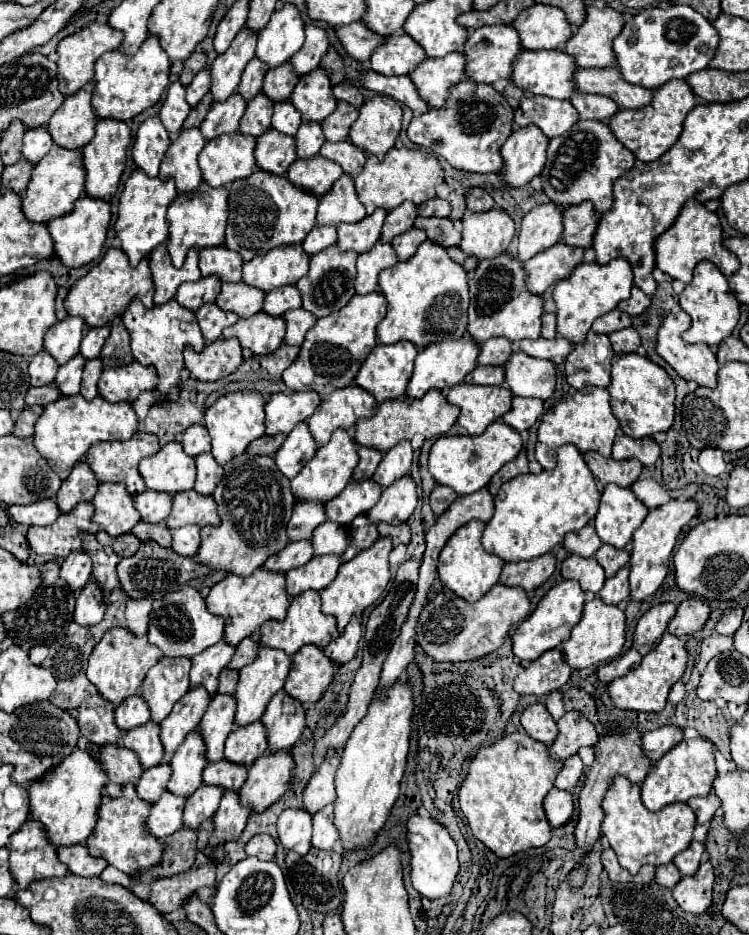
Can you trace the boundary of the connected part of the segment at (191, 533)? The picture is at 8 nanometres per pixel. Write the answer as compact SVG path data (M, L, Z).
M185 525L173 529L173 549L183 557L195 557L201 545L201 527L199 525Z

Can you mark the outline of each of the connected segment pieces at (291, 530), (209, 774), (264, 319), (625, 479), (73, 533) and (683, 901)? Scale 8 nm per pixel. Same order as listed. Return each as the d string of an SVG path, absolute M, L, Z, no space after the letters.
M295 501L293 515L287 525L289 541L311 539L313 529L325 519L325 505L321 501Z
M215 761L207 763L203 771L203 783L207 785L221 785L225 789L239 789L247 779L247 765L233 765L233 761Z
M259 311L223 329L223 337L237 337L241 347L251 349L251 353L267 355L279 349L279 345L283 343L285 321L283 317L271 317Z
M589 451L583 457L585 457L585 463L589 465L595 481L597 481L599 491L607 483L615 483L615 485L621 485L621 487L631 487L637 481L641 469L643 469L643 465L635 459L617 461L613 457L601 457L595 451Z
M81 501L69 513L61 513L61 517L47 527L31 527L27 533L27 541L31 551L39 555L53 555L53 557L67 557L71 551L81 549L79 531L97 533L99 525L93 525L93 503Z
M701 863L699 873L695 873L695 877L683 877L679 885L675 885L673 897L683 911L701 915L709 909L713 901L713 881L715 877L711 863Z

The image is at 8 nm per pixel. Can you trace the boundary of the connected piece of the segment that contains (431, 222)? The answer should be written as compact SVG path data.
M417 217L415 227L425 229L427 239L431 239L443 247L451 247L451 245L461 243L461 231L449 217L447 219L443 219L443 217Z

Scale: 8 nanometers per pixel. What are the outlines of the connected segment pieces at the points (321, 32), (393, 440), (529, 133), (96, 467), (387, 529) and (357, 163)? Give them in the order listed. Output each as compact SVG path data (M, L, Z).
M307 25L305 35L307 37L305 37L303 47L299 49L299 53L295 53L295 57L291 57L291 65L299 75L305 75L313 71L315 67L319 67L323 55L329 49L329 37L323 27Z
M429 389L421 399L409 399L409 397L401 397L401 399L391 399L391 401L383 401L375 415L369 419L359 419L355 425L355 441L371 447L371 449L379 449L379 451L387 451L393 445L397 445L403 439L413 439L415 433L421 433L423 437L437 437L437 435L445 435L453 423L459 417L459 407L451 405L443 393L439 389Z
M527 125L513 131L501 147L505 161L501 179L505 185L521 187L539 175L547 161L547 147L549 137L545 137L537 125Z
M135 433L131 439L127 441L107 441L107 443L95 443L91 445L91 449L87 451L85 459L89 463L89 467L97 473L97 479L101 483L107 483L107 481L121 481L127 485L127 491L131 497L139 495L145 491L145 481L137 469L139 465L139 459L141 457L147 457L147 455L153 455L157 453L161 447L159 447L159 441L155 435L151 433Z
M379 523L377 525L377 531L381 535L389 535L393 537L393 545L399 545L399 543L409 543L411 539L411 527L409 523L401 523L401 525L389 525L389 523Z
M327 141L319 155L333 159L335 163L339 163L343 167L343 171L351 177L355 177L355 173L363 171L363 165L367 161L367 153L363 153L363 149L359 149L357 145L353 145L351 141Z

